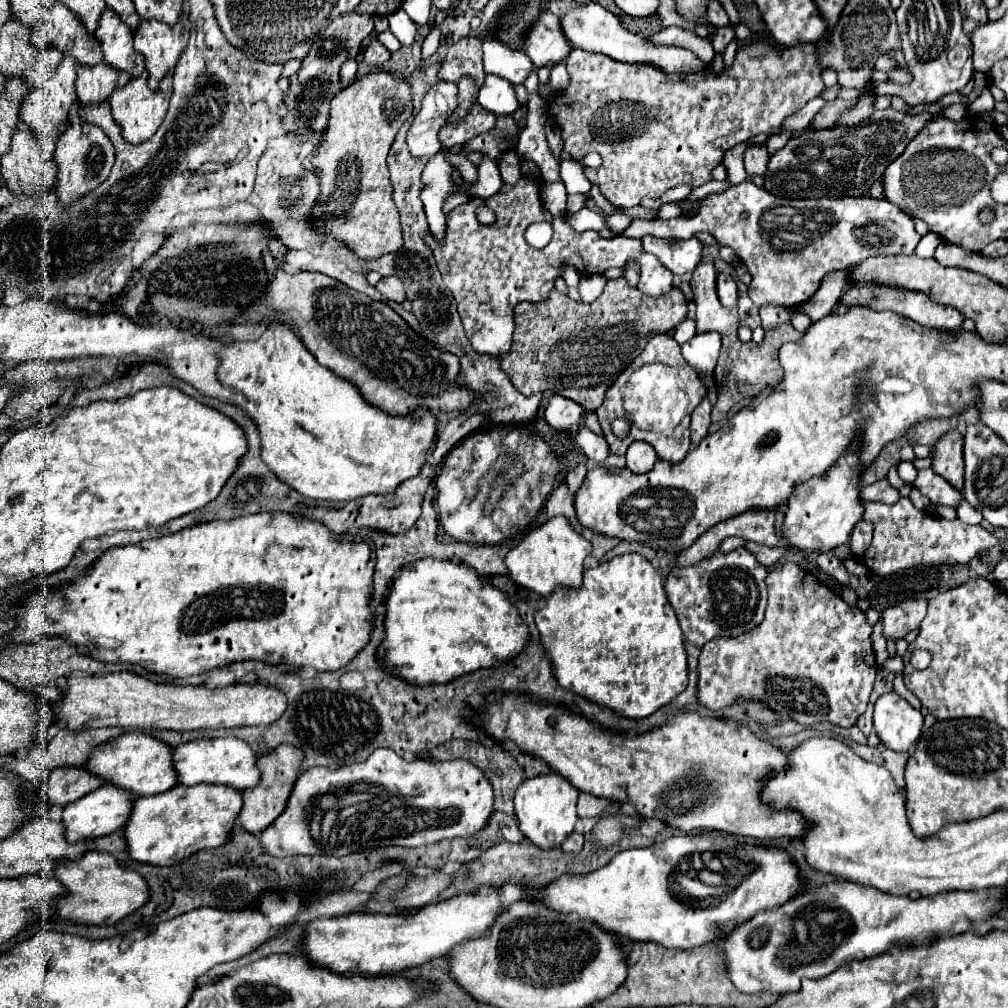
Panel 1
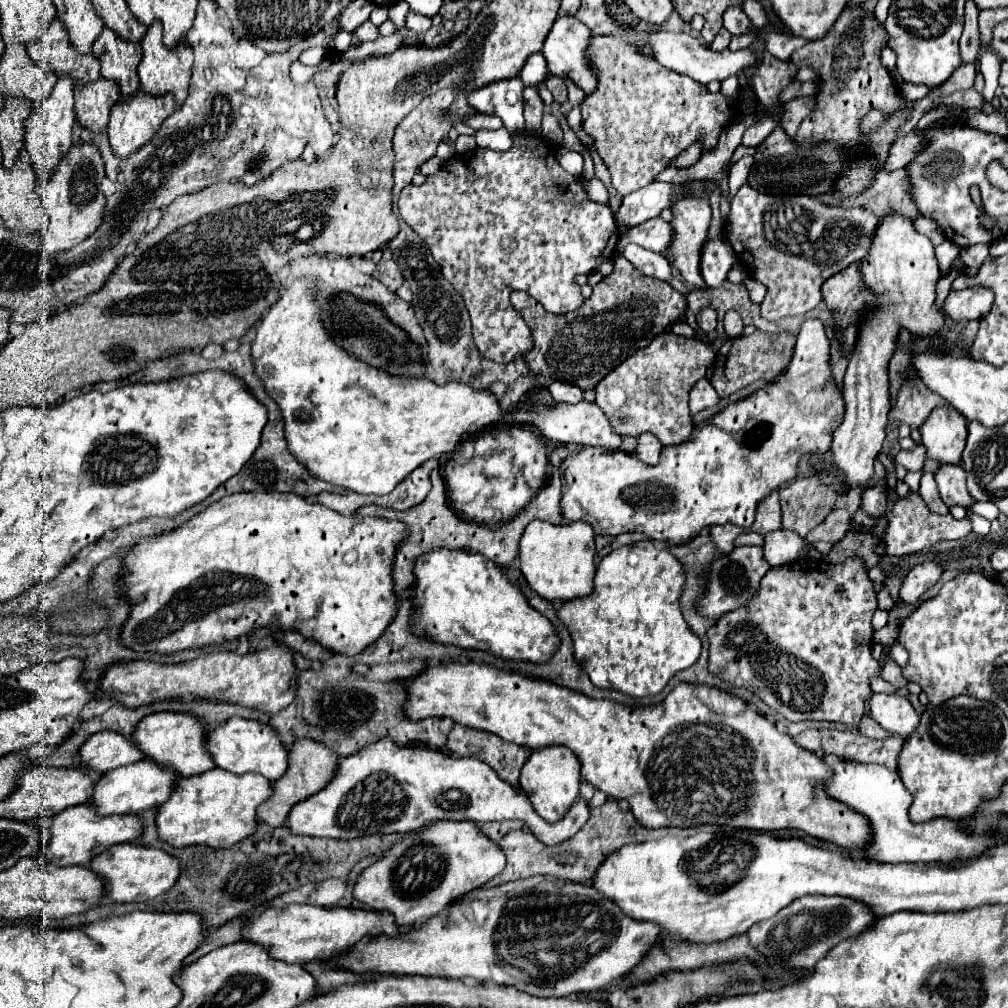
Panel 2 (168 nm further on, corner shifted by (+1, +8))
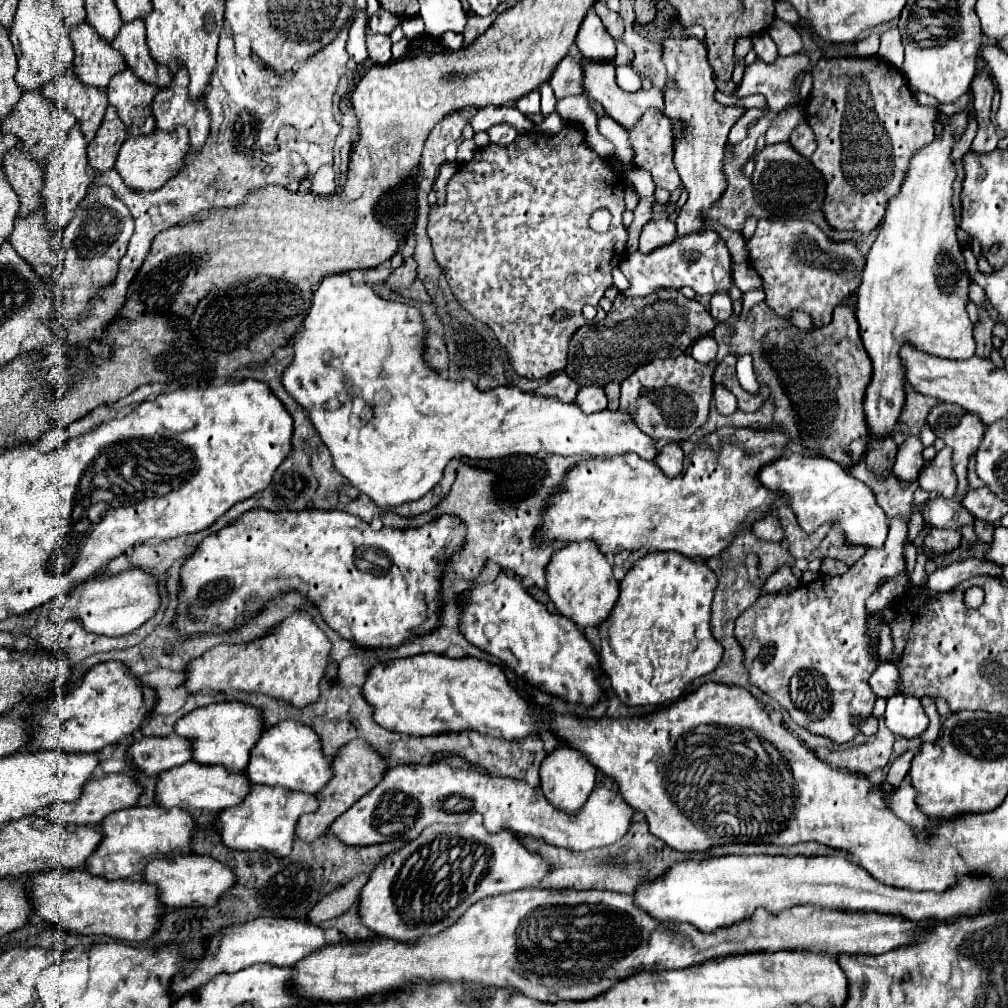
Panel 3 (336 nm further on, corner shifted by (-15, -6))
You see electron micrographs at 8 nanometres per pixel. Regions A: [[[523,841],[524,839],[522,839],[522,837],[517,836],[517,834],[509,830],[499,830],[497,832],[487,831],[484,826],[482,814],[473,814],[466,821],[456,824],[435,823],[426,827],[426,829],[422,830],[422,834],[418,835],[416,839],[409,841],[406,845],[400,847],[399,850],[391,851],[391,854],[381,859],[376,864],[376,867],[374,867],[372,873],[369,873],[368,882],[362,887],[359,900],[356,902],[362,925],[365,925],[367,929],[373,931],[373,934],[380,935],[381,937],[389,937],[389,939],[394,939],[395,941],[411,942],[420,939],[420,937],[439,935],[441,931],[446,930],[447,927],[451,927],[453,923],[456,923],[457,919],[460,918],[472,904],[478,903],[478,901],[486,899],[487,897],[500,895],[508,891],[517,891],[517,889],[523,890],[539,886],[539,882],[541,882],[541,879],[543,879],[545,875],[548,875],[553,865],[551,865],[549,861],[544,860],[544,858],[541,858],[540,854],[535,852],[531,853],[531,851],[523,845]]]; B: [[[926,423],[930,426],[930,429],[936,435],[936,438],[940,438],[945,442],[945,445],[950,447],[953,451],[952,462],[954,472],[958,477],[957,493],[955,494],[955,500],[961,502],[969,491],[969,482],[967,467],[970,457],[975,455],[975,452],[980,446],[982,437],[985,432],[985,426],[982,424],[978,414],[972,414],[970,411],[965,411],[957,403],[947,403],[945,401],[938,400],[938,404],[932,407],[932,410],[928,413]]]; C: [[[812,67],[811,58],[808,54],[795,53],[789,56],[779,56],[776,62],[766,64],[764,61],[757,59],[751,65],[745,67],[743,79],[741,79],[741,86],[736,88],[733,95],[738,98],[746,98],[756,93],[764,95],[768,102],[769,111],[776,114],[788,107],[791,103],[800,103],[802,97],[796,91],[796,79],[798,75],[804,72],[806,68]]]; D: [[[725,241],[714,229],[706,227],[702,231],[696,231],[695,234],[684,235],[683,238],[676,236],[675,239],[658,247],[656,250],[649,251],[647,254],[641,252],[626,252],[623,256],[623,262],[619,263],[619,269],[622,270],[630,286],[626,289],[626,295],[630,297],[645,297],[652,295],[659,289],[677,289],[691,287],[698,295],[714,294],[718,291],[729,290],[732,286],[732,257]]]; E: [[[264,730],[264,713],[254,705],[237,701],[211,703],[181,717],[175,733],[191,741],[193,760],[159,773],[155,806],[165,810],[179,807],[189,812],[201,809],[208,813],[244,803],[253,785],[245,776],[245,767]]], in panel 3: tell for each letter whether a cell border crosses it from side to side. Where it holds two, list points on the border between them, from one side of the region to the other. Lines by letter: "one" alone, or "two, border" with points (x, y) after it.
A: one
B: one
C: one
D: one
E: two, border (192, 761), (197, 761), (203, 765), (222, 765), (234, 772), (237, 770), (244, 771)

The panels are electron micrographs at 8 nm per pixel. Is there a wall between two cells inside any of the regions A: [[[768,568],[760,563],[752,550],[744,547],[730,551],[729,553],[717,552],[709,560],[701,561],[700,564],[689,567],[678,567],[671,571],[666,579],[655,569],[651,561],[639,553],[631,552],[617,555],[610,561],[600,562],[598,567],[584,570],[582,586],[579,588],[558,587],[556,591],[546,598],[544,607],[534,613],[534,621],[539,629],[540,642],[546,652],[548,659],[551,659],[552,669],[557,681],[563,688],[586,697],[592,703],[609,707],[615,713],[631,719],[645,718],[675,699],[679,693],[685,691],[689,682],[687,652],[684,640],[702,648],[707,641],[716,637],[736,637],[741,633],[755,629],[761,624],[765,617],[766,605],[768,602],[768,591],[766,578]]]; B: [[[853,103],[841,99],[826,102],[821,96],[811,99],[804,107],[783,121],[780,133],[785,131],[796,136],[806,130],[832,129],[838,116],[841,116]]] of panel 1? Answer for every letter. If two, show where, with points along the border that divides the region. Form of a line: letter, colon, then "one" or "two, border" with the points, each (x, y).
A: two, border (666, 579), (663, 584), (665, 594), (684, 639)
B: two, border (826, 102), (814, 114), (806, 127), (807, 129)

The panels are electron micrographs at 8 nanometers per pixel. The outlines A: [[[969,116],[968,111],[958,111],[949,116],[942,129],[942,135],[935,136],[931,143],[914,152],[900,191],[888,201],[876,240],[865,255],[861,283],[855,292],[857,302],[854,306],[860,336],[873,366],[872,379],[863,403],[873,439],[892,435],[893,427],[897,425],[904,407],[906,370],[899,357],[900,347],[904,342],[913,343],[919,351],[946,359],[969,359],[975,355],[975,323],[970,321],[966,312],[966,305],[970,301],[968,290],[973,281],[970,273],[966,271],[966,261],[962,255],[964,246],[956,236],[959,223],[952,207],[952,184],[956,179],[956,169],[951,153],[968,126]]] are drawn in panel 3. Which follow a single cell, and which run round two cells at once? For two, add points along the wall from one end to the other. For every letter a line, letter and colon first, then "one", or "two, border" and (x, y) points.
A: one

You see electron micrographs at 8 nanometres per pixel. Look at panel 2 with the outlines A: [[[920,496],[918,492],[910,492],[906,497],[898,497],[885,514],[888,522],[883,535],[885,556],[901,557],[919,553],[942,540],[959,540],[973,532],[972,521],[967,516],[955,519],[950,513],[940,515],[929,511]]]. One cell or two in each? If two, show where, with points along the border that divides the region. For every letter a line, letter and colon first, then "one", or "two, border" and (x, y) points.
A: one

